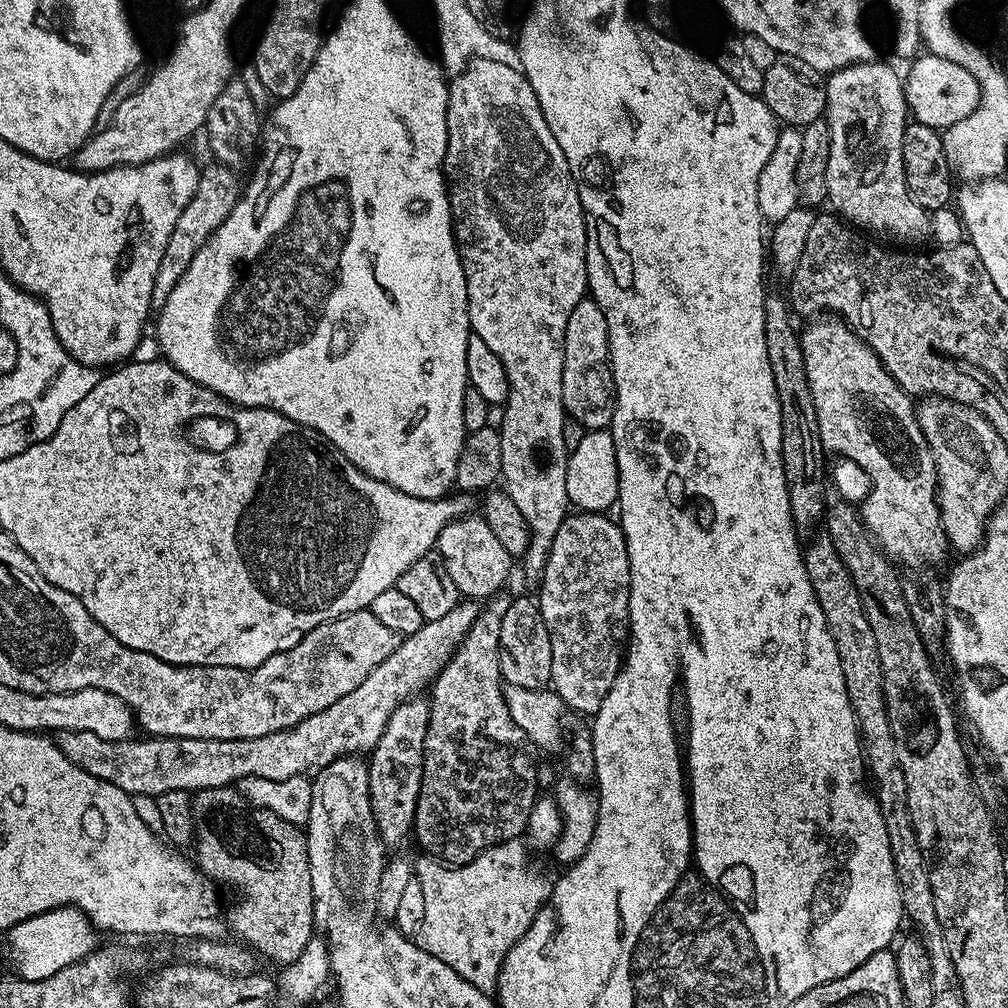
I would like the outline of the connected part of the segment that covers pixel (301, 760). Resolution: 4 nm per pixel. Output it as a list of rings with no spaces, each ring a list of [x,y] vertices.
[[[461,602],[450,614],[427,621],[414,634],[403,637],[399,646],[370,674],[362,686],[342,694],[334,706],[326,706],[318,714],[310,714],[298,726],[274,734],[262,734],[262,738],[241,740],[215,740],[214,738],[129,738],[111,740],[98,738],[86,730],[57,732],[54,739],[62,754],[74,762],[86,774],[94,774],[102,782],[118,786],[129,796],[161,796],[170,790],[182,790],[189,794],[203,788],[227,788],[242,778],[274,778],[285,780],[295,776],[311,777],[321,772],[340,756],[371,753],[372,747],[382,738],[390,714],[399,704],[415,697],[420,687],[429,685],[444,665],[452,659],[460,641],[470,630],[478,608],[475,603]]]

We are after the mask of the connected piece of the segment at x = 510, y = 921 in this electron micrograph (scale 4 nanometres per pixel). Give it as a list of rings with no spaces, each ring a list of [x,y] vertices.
[[[523,839],[507,840],[495,844],[478,854],[470,862],[449,866],[431,858],[417,859],[414,864],[414,880],[420,884],[420,896],[424,899],[424,917],[420,920],[419,943],[434,958],[446,962],[450,970],[457,972],[470,986],[489,994],[495,993],[498,974],[506,954],[530,930],[532,919],[544,907],[550,896],[550,888],[540,876],[528,869],[528,852]]]

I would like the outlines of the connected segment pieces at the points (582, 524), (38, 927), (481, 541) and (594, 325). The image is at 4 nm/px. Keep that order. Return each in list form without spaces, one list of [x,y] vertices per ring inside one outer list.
[[[573,511],[558,526],[554,542],[550,546],[543,576],[539,577],[538,603],[542,622],[550,630],[550,654],[552,655],[551,687],[562,698],[565,709],[581,712],[585,718],[596,715],[602,706],[602,698],[614,686],[614,678],[626,656],[630,635],[630,558],[626,550],[626,538],[611,515],[598,512]]]
[[[71,906],[55,908],[46,914],[26,918],[26,922],[18,922],[8,931],[8,960],[19,979],[50,978],[50,974],[58,974],[58,970],[66,970],[66,966],[85,960],[97,951],[96,936],[98,930],[88,920],[85,912]]]
[[[469,514],[450,522],[450,526],[438,534],[435,551],[446,566],[446,574],[454,578],[454,586],[458,586],[461,597],[476,602],[497,595],[507,582],[514,564],[513,556],[498,543],[498,538],[491,533],[490,526],[486,526],[480,514]]]
[[[590,298],[582,299],[570,310],[570,322],[566,322],[564,357],[562,358],[562,402],[565,417],[580,422],[587,430],[604,430],[611,425],[616,405],[616,387],[612,377],[612,361],[608,358],[608,327],[602,306]]]

